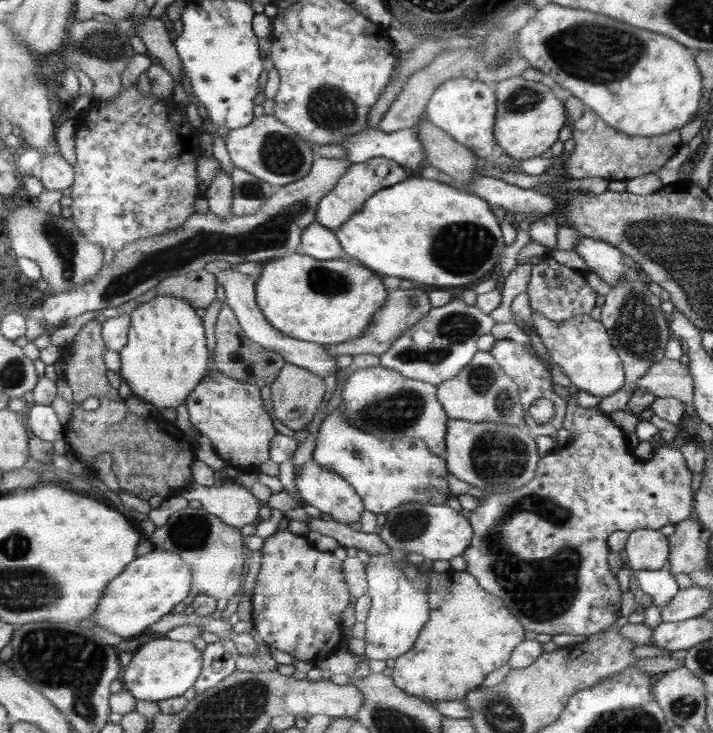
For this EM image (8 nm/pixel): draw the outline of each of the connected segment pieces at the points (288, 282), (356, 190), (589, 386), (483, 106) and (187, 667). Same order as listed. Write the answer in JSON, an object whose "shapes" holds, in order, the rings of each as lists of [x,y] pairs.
{"shapes":[[[[294,253],[284,258],[276,259],[275,261],[263,262],[262,271],[256,280],[255,287],[255,300],[257,305],[260,307],[262,314],[266,317],[266,320],[274,327],[279,330],[282,334],[286,334],[292,338],[297,338],[301,341],[315,342],[321,345],[336,345],[342,342],[350,342],[354,338],[360,338],[365,330],[368,328],[370,321],[372,320],[373,314],[384,305],[387,300],[387,288],[382,284],[382,277],[379,273],[364,267],[362,264],[352,264],[345,260],[332,259],[332,260],[320,260],[312,258],[307,254]]],[[[377,157],[366,162],[352,163],[348,167],[346,174],[336,183],[336,186],[328,191],[324,198],[320,199],[315,222],[335,234],[340,229],[340,226],[348,221],[352,214],[360,211],[366,200],[378,190],[383,190],[385,187],[396,185],[398,182],[403,182],[407,179],[406,170],[388,158]]],[[[533,312],[532,320],[533,328],[542,338],[550,358],[562,368],[572,385],[604,400],[616,397],[623,390],[625,370],[622,361],[610,342],[605,326],[592,319],[590,313],[571,317],[567,321],[552,321],[539,312]]],[[[460,77],[450,78],[436,87],[426,105],[424,118],[483,159],[496,155],[495,150],[498,148],[493,133],[496,111],[496,97],[492,85]]],[[[161,638],[145,639],[134,653],[130,664],[122,669],[121,678],[134,698],[152,702],[183,696],[196,683],[202,670],[202,652],[193,642],[179,642]]]]}

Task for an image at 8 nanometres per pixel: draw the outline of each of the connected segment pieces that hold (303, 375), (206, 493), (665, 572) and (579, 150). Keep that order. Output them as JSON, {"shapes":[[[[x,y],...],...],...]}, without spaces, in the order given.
{"shapes":[[[[286,363],[270,385],[270,394],[277,419],[290,430],[297,432],[303,430],[313,419],[316,408],[322,404],[322,398],[326,394],[326,385],[321,376],[301,366]]],[[[192,480],[180,494],[186,500],[198,500],[204,510],[234,528],[241,529],[260,518],[258,511],[261,502],[250,493],[250,487],[244,487],[238,482],[218,487],[202,486]]],[[[667,567],[660,570],[635,571],[637,593],[646,596],[651,605],[664,608],[679,591],[675,575]]],[[[586,108],[572,125],[574,150],[564,169],[571,178],[602,178],[628,182],[644,174],[658,173],[682,146],[680,133],[673,130],[655,137],[630,136],[606,124],[592,109]]]]}

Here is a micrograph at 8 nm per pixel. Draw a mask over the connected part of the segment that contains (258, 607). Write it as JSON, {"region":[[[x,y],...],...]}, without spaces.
{"region":[[[284,525],[264,540],[261,553],[260,571],[251,595],[252,621],[260,638],[270,647],[286,652],[299,661],[326,659],[344,640],[340,614],[353,601],[342,572],[343,562],[330,551],[316,550],[306,537],[288,532]]]}

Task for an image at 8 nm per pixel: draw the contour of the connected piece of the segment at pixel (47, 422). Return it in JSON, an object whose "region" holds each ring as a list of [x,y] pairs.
{"region":[[[35,404],[27,414],[26,426],[36,438],[52,443],[65,439],[64,424],[51,406]]]}

